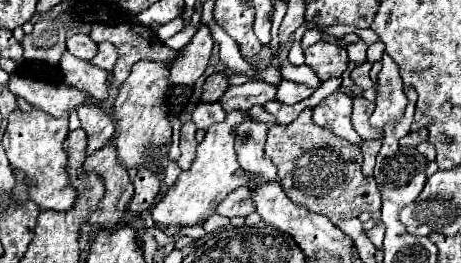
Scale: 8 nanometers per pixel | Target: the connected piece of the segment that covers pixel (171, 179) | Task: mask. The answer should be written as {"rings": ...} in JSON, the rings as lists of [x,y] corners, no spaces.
{"rings":[[[169,162],[164,170],[164,185],[167,189],[175,185],[182,170],[176,162]]]}

